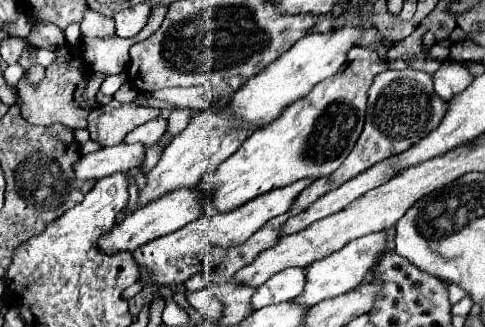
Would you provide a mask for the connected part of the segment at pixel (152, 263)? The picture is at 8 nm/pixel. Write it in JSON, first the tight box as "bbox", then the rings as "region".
{"bbox":[132,177,316,287],"region":[[[316,177],[300,179],[300,181],[292,183],[292,185],[274,189],[274,191],[264,193],[260,197],[254,197],[248,203],[244,203],[244,205],[228,211],[228,213],[220,213],[220,215],[214,215],[214,217],[202,215],[196,221],[188,223],[186,227],[182,227],[182,229],[178,229],[174,233],[168,233],[168,235],[162,235],[158,239],[152,239],[150,243],[144,243],[142,247],[138,247],[132,253],[134,259],[136,259],[136,263],[140,265],[140,277],[138,279],[142,279],[144,285],[150,285],[152,281],[154,283],[162,283],[162,285],[170,285],[170,287],[182,285],[186,279],[190,279],[192,275],[196,275],[198,271],[202,271],[202,261],[206,257],[206,255],[202,255],[202,251],[208,251],[210,247],[216,247],[216,245],[230,247],[230,245],[244,243],[266,221],[270,221],[272,217],[278,217],[278,215],[286,213],[292,207],[292,203],[296,201],[296,197],[308,185],[312,185],[314,181],[316,181]]]}

